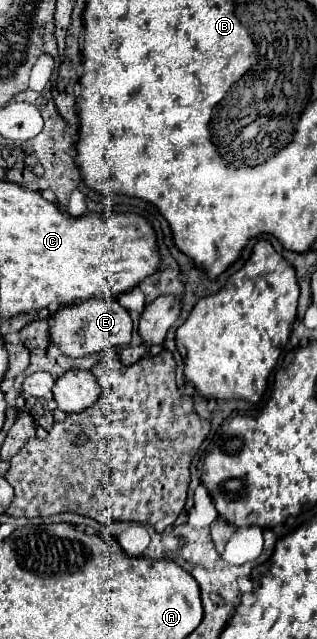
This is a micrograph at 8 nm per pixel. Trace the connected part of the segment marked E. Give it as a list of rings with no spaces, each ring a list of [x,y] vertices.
[[[93,298],[83,304],[65,306],[55,314],[51,342],[57,344],[65,356],[79,358],[111,346],[127,346],[131,342],[131,330],[131,316],[115,298]]]

